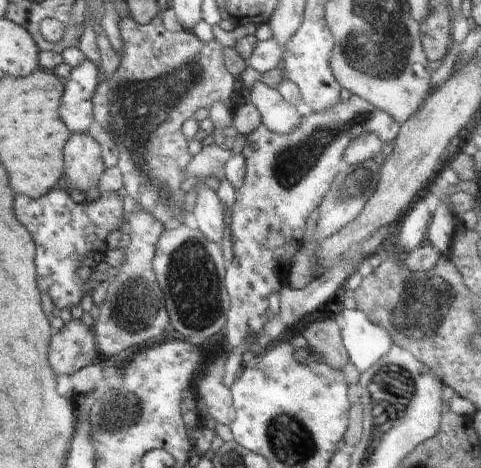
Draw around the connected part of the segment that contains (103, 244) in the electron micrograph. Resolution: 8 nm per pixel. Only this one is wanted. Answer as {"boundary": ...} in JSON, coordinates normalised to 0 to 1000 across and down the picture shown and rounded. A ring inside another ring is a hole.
{"boundary":[[[114,402],[112,408],[100,410],[100,419],[87,423],[67,423],[67,419],[42,419],[33,427],[33,449],[42,470],[58,479],[58,491],[67,504],[75,504],[79,521],[79,564],[83,564],[83,607],[91,607],[91,628],[100,628],[108,643],[125,662],[143,662],[170,650],[179,628],[191,628],[191,590],[200,585],[204,568],[216,566],[222,558],[225,504],[239,491],[245,494],[258,479],[258,427],[249,415],[212,415],[198,432],[185,436],[162,436],[150,423],[152,410],[146,404]]]}

